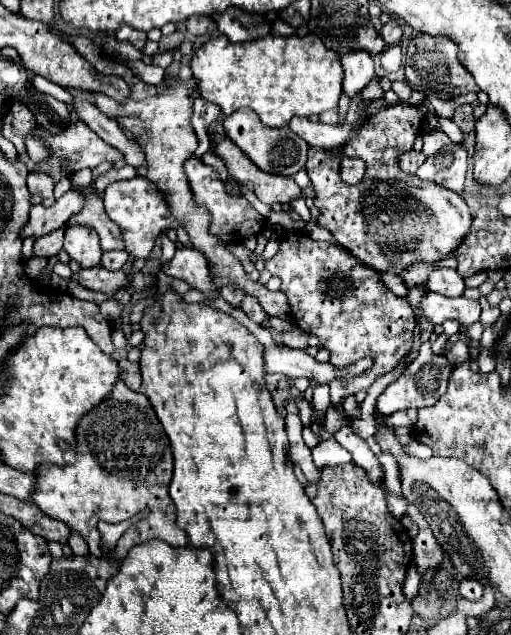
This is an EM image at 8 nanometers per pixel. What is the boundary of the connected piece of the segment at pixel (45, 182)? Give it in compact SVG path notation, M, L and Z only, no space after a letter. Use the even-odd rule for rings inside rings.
M30 174L28 176L28 190L30 194L38 194L42 198L54 196L54 182L46 174Z

